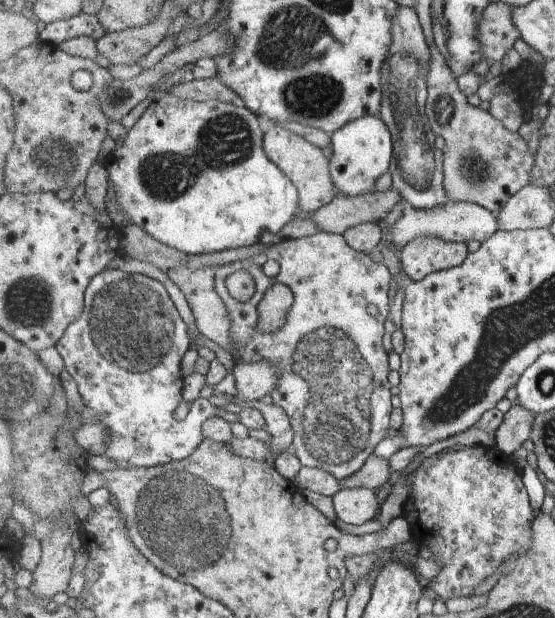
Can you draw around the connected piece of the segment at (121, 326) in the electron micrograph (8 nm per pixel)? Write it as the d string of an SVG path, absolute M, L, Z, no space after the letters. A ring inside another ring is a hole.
M105 269L100 272L90 282L90 286L86 290L86 310L84 313L66 330L66 334L58 342L56 346L61 356L64 358L66 364L66 375L72 377L77 384L79 393L81 394L84 403L88 407L91 414L102 416L100 423L111 431L111 444L107 451L104 451L104 456L107 459L115 461L119 468L163 468L163 466L171 466L173 462L180 462L191 456L199 445L203 442L203 427L204 424L210 419L215 417L217 408L211 406L209 400L205 397L199 397L191 406L189 413L183 421L175 418L175 408L181 404L183 398L184 377L181 374L181 362L185 358L185 354L193 348L192 339L189 338L189 326L185 324L185 320L181 318L175 302L171 300L167 288L163 286L161 281L149 278L149 276L141 274L129 274L119 269Z

